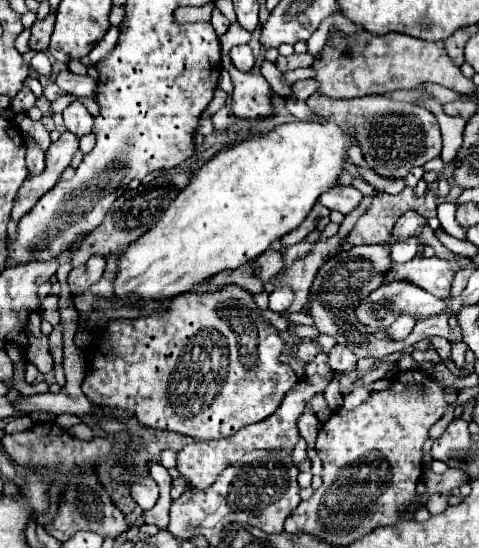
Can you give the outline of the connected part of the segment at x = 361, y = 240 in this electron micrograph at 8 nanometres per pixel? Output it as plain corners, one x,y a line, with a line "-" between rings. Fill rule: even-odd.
406,187
406,189
400,191
398,195
378,193
376,197
372,197
370,207
368,207
366,213
358,219
358,223
354,225
354,229
350,231
350,235
342,241
340,251
346,251
346,249
354,247
354,245
374,245
374,243
384,245
384,243
388,243
388,239
392,237
392,229
394,229
394,225
396,225
396,221
398,221
400,215
404,215
406,211
416,211
418,215
430,219
430,217
436,217
436,207
438,207
438,197
436,197
436,191
432,191
432,189
426,189
424,195
420,195
420,197
416,197
416,195
414,195
414,189
410,189
410,187

